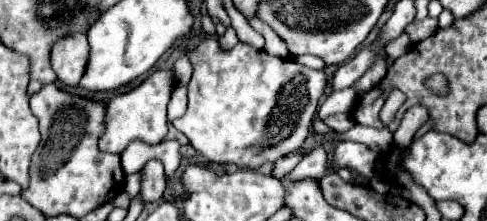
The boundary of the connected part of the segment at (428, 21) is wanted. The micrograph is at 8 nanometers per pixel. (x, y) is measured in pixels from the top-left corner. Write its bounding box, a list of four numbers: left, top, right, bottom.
[405,17,437,43]

